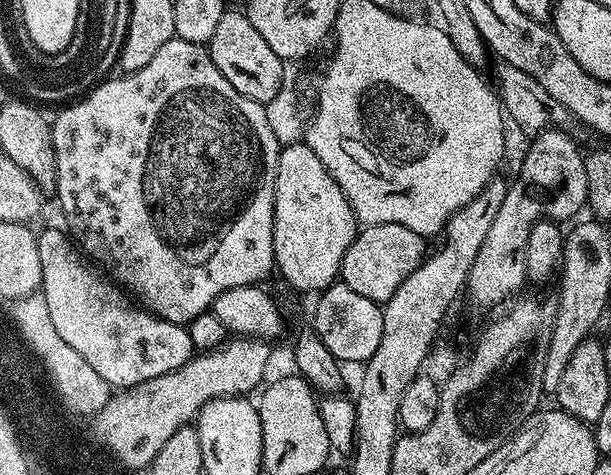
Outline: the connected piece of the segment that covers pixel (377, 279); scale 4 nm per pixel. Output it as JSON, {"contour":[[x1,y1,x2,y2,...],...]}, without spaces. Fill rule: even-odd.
{"contour":[[372,223,363,226,342,258,341,282,346,283,348,289,360,293,360,297,368,297,373,303,383,305,427,257,426,243,423,236,404,225]]}

